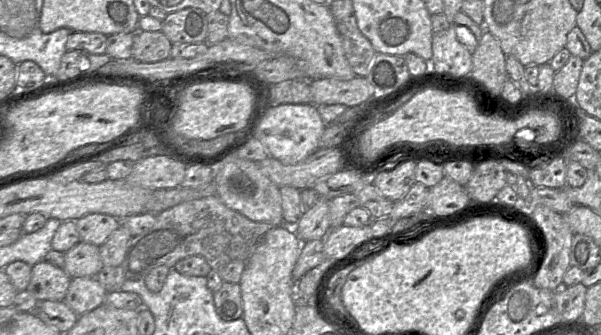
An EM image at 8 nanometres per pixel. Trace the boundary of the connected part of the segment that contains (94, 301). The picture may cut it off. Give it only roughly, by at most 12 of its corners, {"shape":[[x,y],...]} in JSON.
{"shape":[[96,277],[71,279],[64,302],[80,316],[103,305]]}

